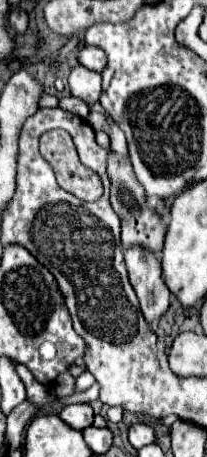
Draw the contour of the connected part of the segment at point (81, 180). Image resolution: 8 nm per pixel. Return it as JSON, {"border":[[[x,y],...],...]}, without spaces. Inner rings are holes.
{"border":[[[49,130],[39,140],[41,156],[51,164],[57,184],[85,202],[95,202],[103,194],[101,178],[81,164],[71,136],[65,130]]]}

